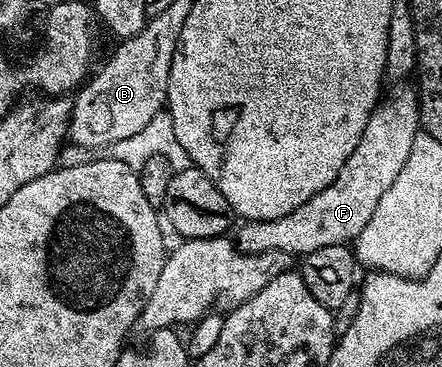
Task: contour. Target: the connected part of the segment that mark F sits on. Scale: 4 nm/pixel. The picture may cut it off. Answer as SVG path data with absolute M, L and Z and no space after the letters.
M408 85L393 86L396 88L392 95L385 94L377 103L370 113L370 121L366 121L366 129L362 129L362 141L358 141L354 153L346 157L342 173L338 173L322 193L314 193L306 205L298 205L298 209L286 213L286 217L245 222L244 228L235 232L236 247L245 255L281 251L293 257L303 257L314 249L322 249L322 245L355 241L362 229L366 229L366 221L370 221L374 209L378 209L382 193L386 193L386 189L394 185L398 173L402 173L402 165L406 165L406 157L410 157L410 145L414 145L414 137L422 131L420 96L411 86L404 86Z

